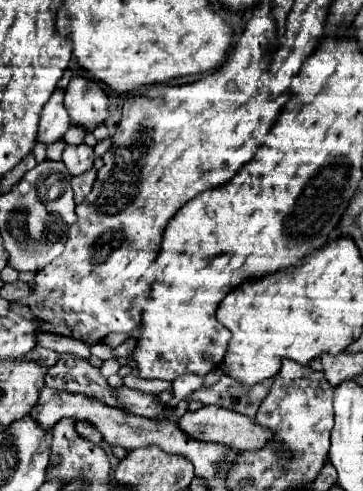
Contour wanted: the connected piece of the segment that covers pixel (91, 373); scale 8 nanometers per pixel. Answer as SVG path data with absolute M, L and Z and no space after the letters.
M60 355L58 363L48 369L44 375L46 387L62 389L70 393L84 393L88 397L96 397L106 405L124 409L122 403L118 403L118 397L114 391L110 391L110 385L100 375L96 367L92 367L86 359L80 359L76 355Z

